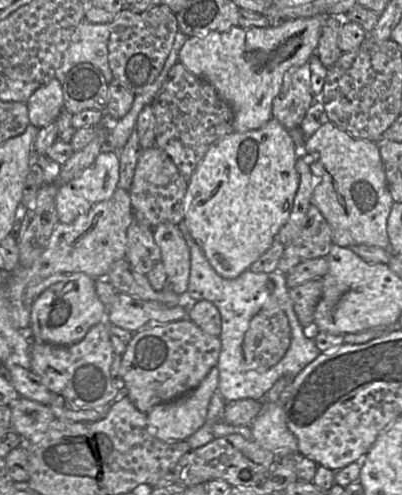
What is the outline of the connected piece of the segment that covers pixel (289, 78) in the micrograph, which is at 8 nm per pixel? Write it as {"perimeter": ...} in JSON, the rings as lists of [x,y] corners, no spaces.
{"perimeter":[[[309,62],[292,67],[283,76],[279,94],[273,101],[272,116],[288,131],[299,127],[314,102]]]}

